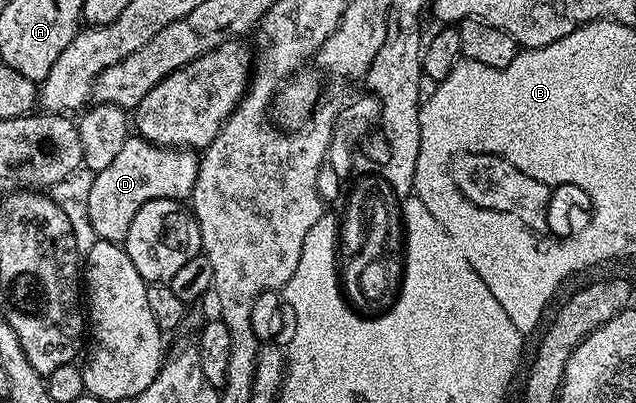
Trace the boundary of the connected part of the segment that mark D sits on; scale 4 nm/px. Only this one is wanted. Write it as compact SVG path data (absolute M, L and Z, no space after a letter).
M130 136L118 156L107 168L95 171L94 177L88 182L88 221L96 233L95 237L102 242L123 243L134 216L138 216L138 208L155 198L174 198L184 200L191 195L194 180L198 180L200 160L197 151L192 148L177 148L174 146L155 146L139 136Z

